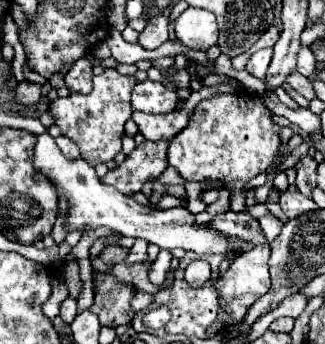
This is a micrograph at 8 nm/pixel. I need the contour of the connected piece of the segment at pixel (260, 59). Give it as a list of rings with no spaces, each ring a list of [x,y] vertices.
[[[264,48],[264,50],[258,50],[252,54],[252,58],[248,60],[248,66],[246,70],[256,76],[256,78],[264,78],[266,76],[266,70],[268,70],[268,64],[272,60],[272,48]]]

